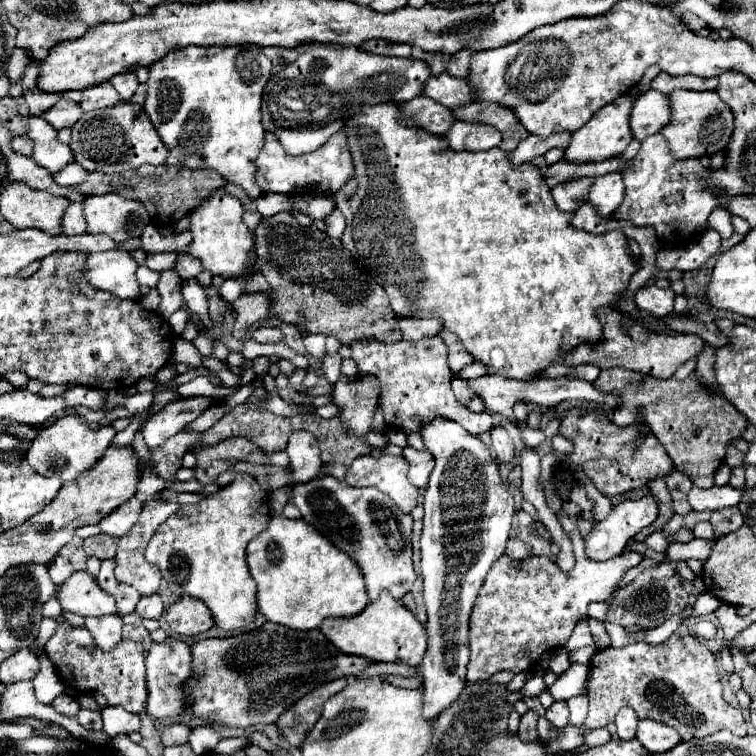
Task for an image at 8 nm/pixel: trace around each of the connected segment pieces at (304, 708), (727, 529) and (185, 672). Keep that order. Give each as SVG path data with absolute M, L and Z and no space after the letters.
M334 680L330 684L324 684L318 690L314 690L312 694L300 698L300 702L292 704L278 718L276 726L282 730L282 734L288 738L288 742L292 746L300 746L304 742L304 738L308 736L308 732L312 730L312 726L320 718L324 702L328 698L332 698L334 694L338 694L344 686L346 686L344 680Z
M738 506L714 510L712 516L710 516L710 524L714 526L714 534L716 534L717 539L736 532L742 526L742 522L744 520L742 520L742 514L740 514Z
M168 638L162 644L152 644L146 656L146 684L148 684L148 714L156 724L164 724L168 718L178 716L186 704L186 694L180 684L192 676L192 654L186 642Z

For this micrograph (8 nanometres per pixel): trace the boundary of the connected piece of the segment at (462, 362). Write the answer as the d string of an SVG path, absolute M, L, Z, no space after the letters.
M442 330L440 336L442 336L442 340L444 340L446 346L448 346L450 370L456 372L456 370L460 370L460 368L464 368L464 366L468 366L468 364L474 362L474 358L464 350L460 338L456 338L456 334L452 334L452 332L448 332L448 330Z

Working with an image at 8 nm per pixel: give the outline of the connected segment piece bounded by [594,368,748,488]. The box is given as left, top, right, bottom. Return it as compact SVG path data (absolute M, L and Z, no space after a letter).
M610 368L600 372L594 386L600 386L600 390L612 390L614 394L620 394L620 406L616 406L614 410L614 422L620 426L632 424L636 418L636 408L644 406L646 422L652 434L662 442L676 470L688 474L692 484L698 488L710 488L714 484L714 472L724 462L726 448L734 440L742 438L742 434L748 428L748 420L744 418L744 414L740 414L716 388L706 386L696 376L696 372L692 372L684 380L658 380L640 372Z

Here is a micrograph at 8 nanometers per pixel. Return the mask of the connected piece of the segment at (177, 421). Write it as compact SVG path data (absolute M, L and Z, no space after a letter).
M206 396L184 398L184 400L176 400L176 402L170 402L168 406L164 406L158 414L154 414L146 422L146 426L142 430L147 447L150 450L155 449L170 436L180 432L188 422L196 420L208 406L210 406L210 398L206 398Z

